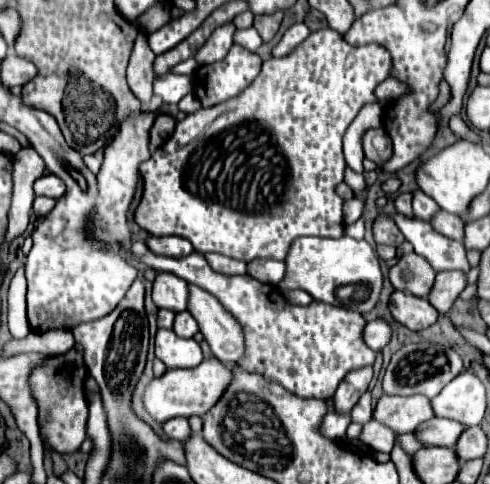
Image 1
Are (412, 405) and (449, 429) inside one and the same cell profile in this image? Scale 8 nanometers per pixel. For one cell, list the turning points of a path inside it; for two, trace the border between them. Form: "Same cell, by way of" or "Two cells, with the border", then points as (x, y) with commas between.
Two cells, with the border (415, 432), (415, 429), (421, 427), (423, 423), (429, 423), (430, 420), (433, 420), (436, 417)

